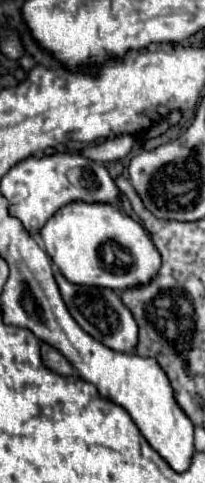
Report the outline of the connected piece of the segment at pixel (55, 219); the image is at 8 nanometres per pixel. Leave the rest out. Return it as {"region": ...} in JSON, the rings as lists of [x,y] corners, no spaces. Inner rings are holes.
{"region":[[[72,201],[46,221],[40,235],[50,259],[76,285],[126,289],[148,283],[160,269],[160,255],[146,229],[112,203]]]}

